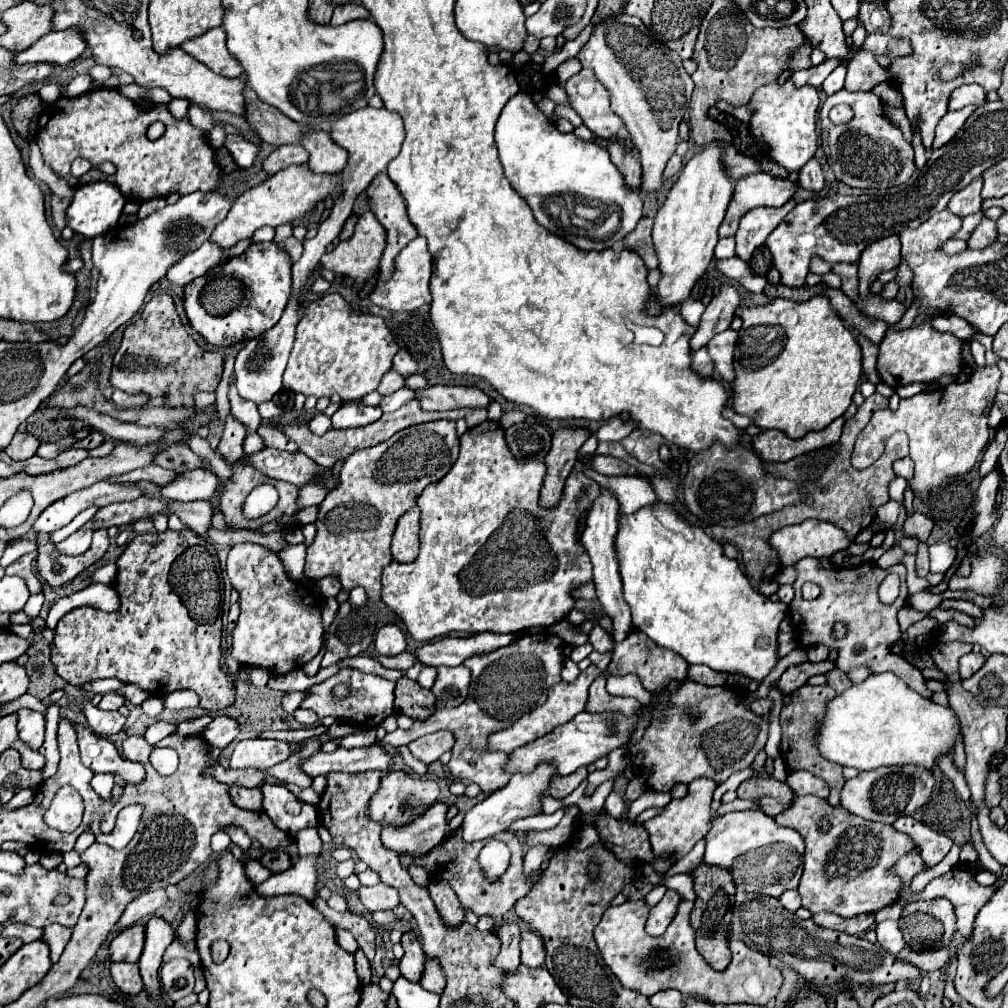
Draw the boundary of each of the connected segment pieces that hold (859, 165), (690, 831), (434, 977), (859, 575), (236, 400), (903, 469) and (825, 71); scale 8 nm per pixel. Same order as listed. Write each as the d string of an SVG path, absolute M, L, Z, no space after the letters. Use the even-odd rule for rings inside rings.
M841 89L827 97L827 101L821 107L819 119L821 119L821 131L827 133L827 143L829 143L829 165L837 177L837 181L849 185L849 187L859 187L859 189L887 189L887 187L897 187L905 183L913 171L913 147L903 139L903 133L893 127L885 117L879 115L879 97L873 91L857 91L851 93L847 89ZM847 103L853 111L855 117L847 125L833 125L829 121L829 111L831 107Z
M699 777L693 783L689 783L687 797L673 799L661 815L643 823L643 827L649 833L653 853L657 855L657 859L651 863L657 871L667 871L675 861L685 857L699 839L703 839L707 835L707 829L711 829L711 817L713 817L713 813L709 809L713 791L715 791L715 781L709 781L707 777ZM665 853L671 853L671 857L667 857Z
M427 957L425 961L425 969L423 975L419 979L419 985L431 993L441 995L443 993L443 985L445 985L445 977L443 977L443 969L439 969L439 961L431 961L431 957Z
M805 557L795 565L797 569L797 581L793 583L795 589L795 599L789 605L789 617L793 623L793 631L797 639L801 641L803 647L813 647L813 645L829 645L831 649L839 649L839 663L847 665L845 669L839 667L841 671L851 671L859 665L867 665L873 669L873 673L883 673L883 671L893 671L897 677L901 677L911 689L921 693L923 697L931 699L931 691L925 687L925 677L917 667L907 663L903 657L891 653L891 643L895 643L901 635L897 619L897 611L905 605L907 599L907 585L905 585L905 565L897 563L889 569L879 569L875 563L865 563L855 569L819 569L819 559ZM897 573L901 577L901 593L895 603L883 605L879 601L877 589L881 581L889 575ZM803 583L817 583L821 587L821 595L813 601L805 601L801 597L801 587ZM841 621L847 627L847 635L843 639L833 637L833 625Z
M235 385L229 387L229 403L231 403L231 413L247 427L247 431L257 431L261 425L261 415L257 411L257 405L251 401L243 401L235 389Z
M905 457L905 459L899 459L899 461L895 461L895 465L893 465L893 469L895 469L895 473L899 475L899 477L903 477L903 479L911 479L911 475L913 475L913 461L909 459L909 457Z
M825 59L821 65L817 65L817 67L811 67L811 69L805 69L805 71L795 71L793 75L791 75L791 79L793 79L793 85L799 89L799 87L803 87L803 85L813 85L813 87L821 87L821 83L827 79L827 75L837 67L837 65L841 65L841 61L839 59Z

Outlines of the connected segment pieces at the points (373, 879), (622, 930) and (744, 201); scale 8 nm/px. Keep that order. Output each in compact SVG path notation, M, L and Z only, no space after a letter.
M370 868L359 873L357 876L362 886L371 887L381 882L379 875Z
M625 901L623 905L611 907L603 913L599 925L595 927L595 943L601 951L605 965L617 975L617 979L627 987L645 997L655 995L661 989L677 989L685 997L705 997L713 1005L719 1003L757 1003L769 1005L781 989L781 971L771 965L769 957L759 951L749 949L743 941L729 939L733 961L731 965L717 973L695 949L695 931L689 925L689 913L693 901L681 901L675 919L667 927L665 935L649 937L645 933L645 921L649 907L645 901Z
M763 171L751 173L751 177L741 177L735 181L735 197L727 207L723 225L719 227L719 237L729 237L739 227L739 219L753 207L781 207L787 203L797 185L789 179L775 179Z

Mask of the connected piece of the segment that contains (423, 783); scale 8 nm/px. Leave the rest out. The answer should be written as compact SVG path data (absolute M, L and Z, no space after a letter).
M403 771L387 773L381 781L379 791L373 795L369 803L369 815L373 821L381 821L383 825L405 825L411 823L415 817L425 813L439 797L439 785L431 779L411 779Z

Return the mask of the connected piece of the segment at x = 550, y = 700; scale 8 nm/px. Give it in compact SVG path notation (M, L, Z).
M589 665L585 671L579 673L579 677L573 681L573 683L567 683L567 681L559 681L557 685L553 685L549 689L549 695L547 695L547 701L543 705L539 705L537 709L533 709L531 713L523 715L519 721L515 721L511 727L507 729L499 729L495 733L491 733L491 737L487 737L487 751L505 751L505 753L511 753L513 749L521 747L521 745L527 745L543 735L547 735L555 725L561 725L565 721L571 721L571 717L575 717L575 713L581 713L585 709L585 703L587 703L587 689L589 685L593 683L595 677L599 677L601 671L595 667L595 665Z

